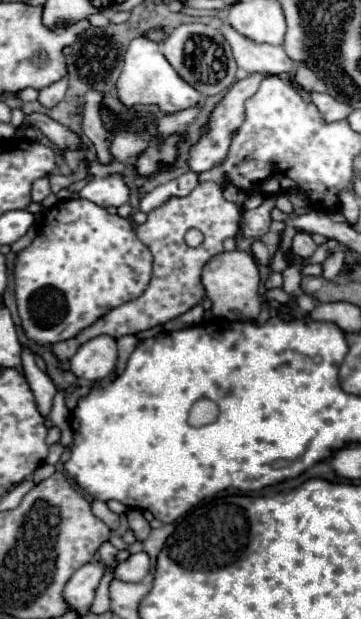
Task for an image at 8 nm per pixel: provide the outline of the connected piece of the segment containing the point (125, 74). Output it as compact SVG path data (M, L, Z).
M136 38L132 40L128 52L126 52L126 62L124 70L116 82L120 100L126 106L132 104L156 104L164 112L180 112L186 108L192 108L200 102L200 92L186 84L176 70L170 66L170 62L162 56L160 44L150 40L150 38Z

